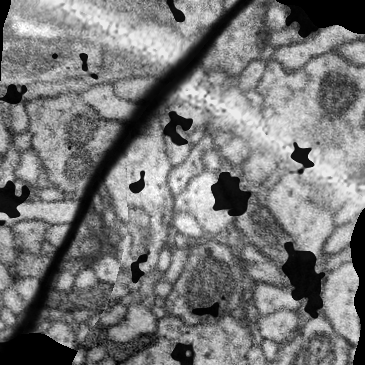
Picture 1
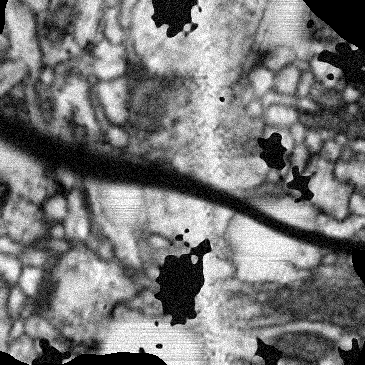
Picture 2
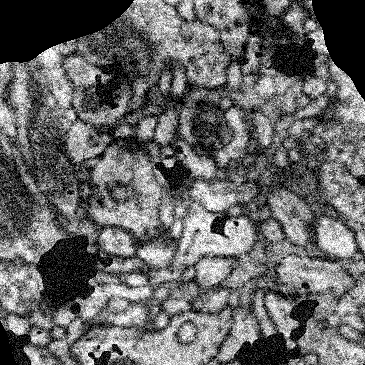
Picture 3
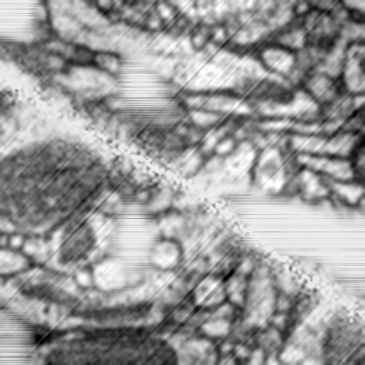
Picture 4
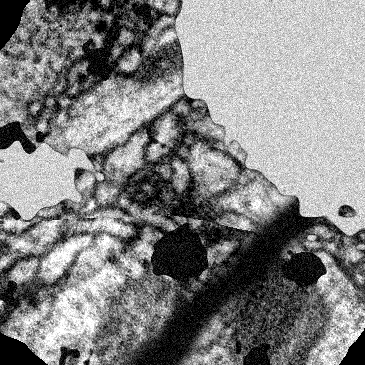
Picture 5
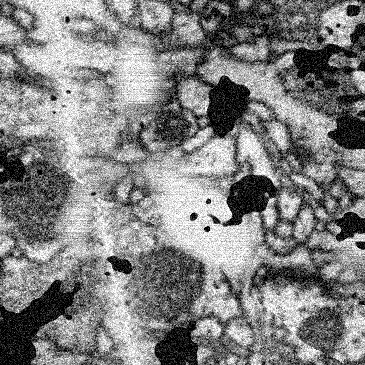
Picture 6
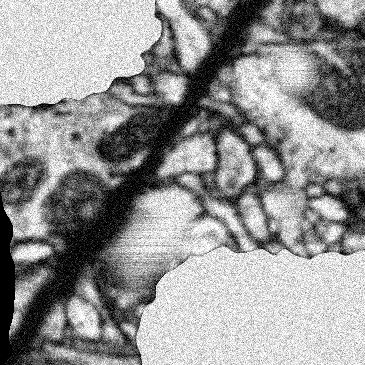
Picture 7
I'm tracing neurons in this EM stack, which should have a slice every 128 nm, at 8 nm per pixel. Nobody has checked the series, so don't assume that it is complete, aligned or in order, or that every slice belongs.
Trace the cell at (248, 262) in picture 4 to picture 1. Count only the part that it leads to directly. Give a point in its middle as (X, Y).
(204, 196)

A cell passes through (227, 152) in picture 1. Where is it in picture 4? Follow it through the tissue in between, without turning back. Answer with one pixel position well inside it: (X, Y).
(269, 183)

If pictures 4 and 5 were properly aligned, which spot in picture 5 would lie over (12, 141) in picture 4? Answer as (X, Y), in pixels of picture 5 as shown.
(86, 339)

